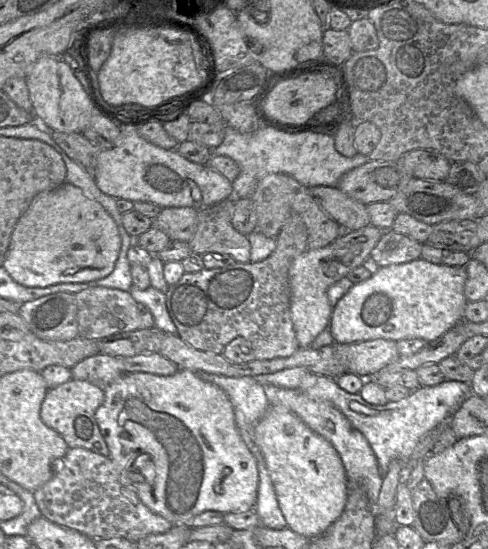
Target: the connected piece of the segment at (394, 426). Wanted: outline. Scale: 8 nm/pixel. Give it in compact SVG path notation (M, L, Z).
M308 373L298 387L306 395L331 403L339 409L352 425L359 430L370 444L378 463L378 470L384 478L393 460L403 461L412 455L420 439L428 432L438 428L451 416L471 393L470 383L445 380L435 386L420 386L399 401L388 401L384 405L372 405L360 393L349 393L336 382L336 378Z

